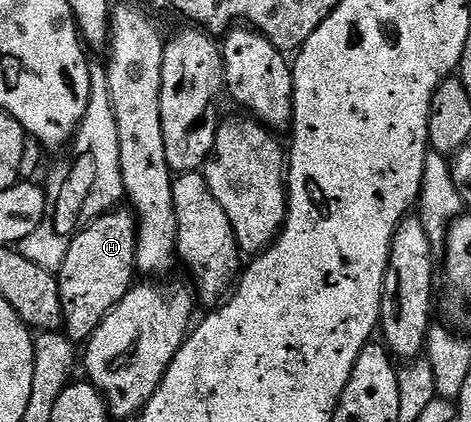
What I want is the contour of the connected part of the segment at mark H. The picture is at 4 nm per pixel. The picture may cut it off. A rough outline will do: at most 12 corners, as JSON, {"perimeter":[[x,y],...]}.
{"perimeter":[[105,212],[56,273],[62,328],[85,345],[135,283],[138,222]]}

